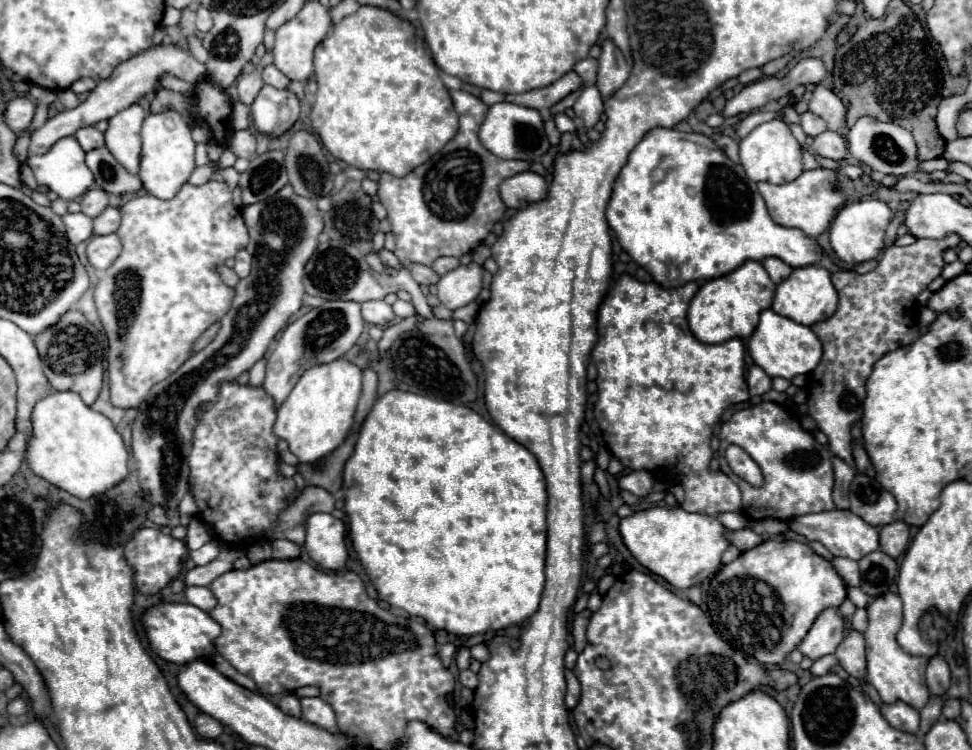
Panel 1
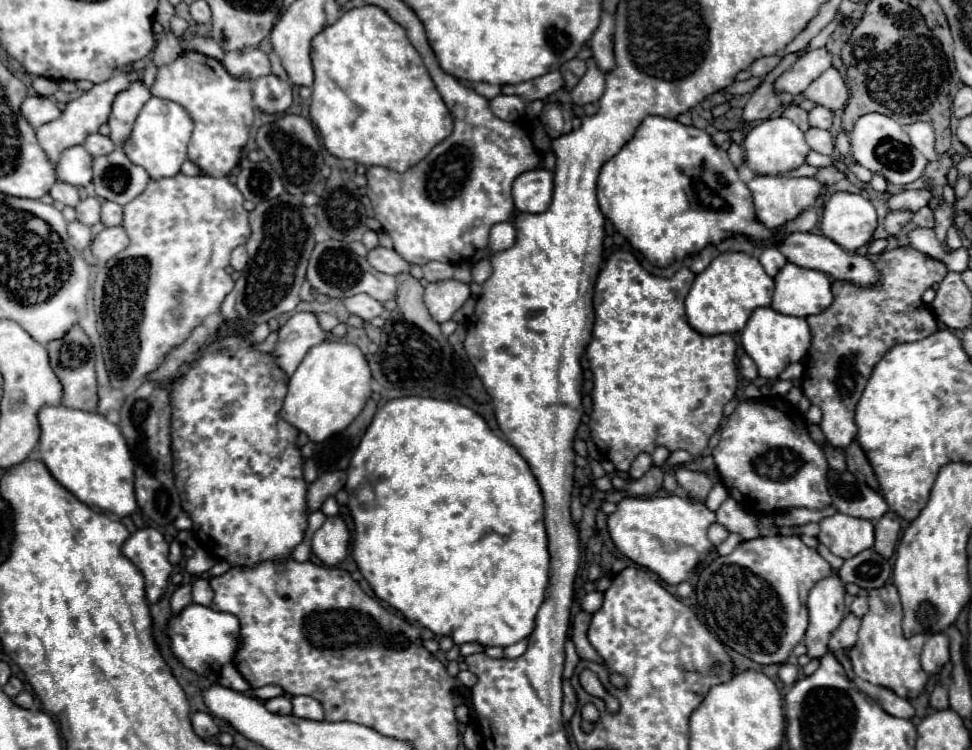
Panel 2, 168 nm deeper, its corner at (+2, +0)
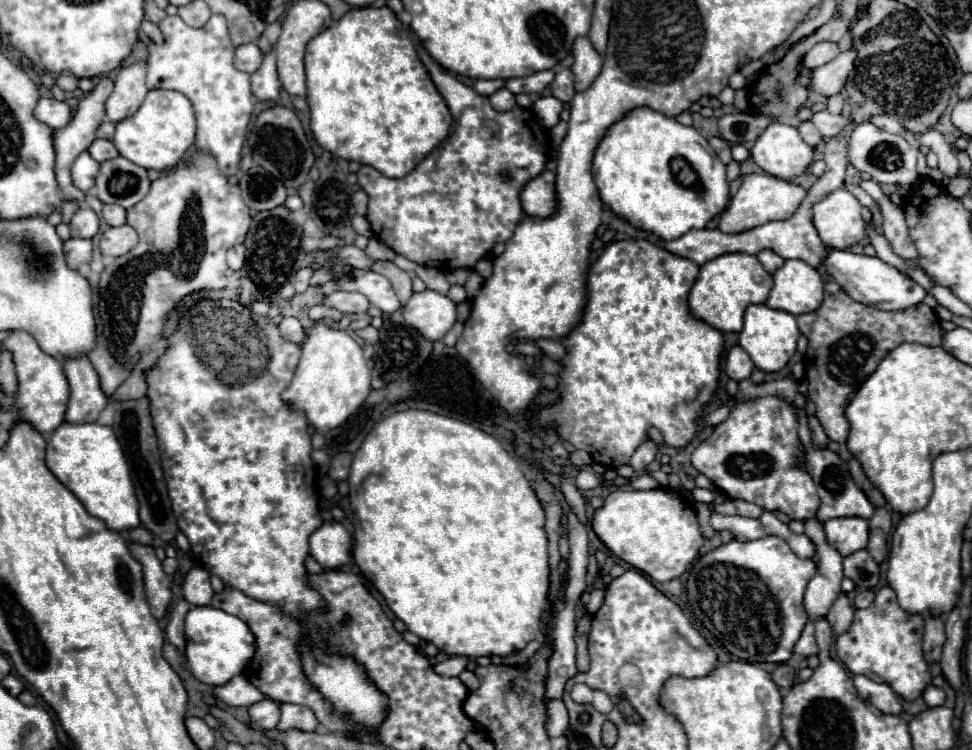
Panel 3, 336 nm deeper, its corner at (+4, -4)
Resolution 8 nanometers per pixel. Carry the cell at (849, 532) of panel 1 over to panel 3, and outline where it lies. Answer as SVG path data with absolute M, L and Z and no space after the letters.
M836 518L826 524L826 540L842 556L864 550L868 544L868 520L864 518Z

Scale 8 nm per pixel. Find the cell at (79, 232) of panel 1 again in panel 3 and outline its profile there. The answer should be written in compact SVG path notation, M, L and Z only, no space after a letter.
M70 238L64 242L64 252L70 268L78 268L84 262L90 262L92 258L92 240L84 238Z

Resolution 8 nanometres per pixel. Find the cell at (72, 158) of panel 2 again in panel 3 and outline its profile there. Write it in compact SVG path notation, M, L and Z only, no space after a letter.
M82 152L74 164L72 164L72 182L76 188L80 188L82 192L88 192L94 186L94 178L98 174L100 164L96 160L92 160L92 156L88 152Z

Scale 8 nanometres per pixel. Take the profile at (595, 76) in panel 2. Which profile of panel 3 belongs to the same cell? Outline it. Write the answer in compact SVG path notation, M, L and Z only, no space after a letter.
M578 38L572 46L572 54L574 54L572 72L576 76L574 80L576 92L584 92L584 88L588 88L588 84L592 84L592 80L596 80L596 76L600 74L602 56L592 48L588 38Z

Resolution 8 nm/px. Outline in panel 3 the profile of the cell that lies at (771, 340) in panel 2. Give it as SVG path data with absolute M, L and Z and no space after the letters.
M766 304L748 306L744 312L744 328L740 332L740 346L750 354L754 366L766 374L778 372L788 364L788 360L796 352L798 336L800 336L800 330L798 330L796 318L788 312L772 310Z

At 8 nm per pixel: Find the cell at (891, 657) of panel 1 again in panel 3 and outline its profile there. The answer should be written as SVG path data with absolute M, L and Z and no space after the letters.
M884 586L868 608L856 610L850 630L836 640L836 652L852 674L878 678L904 700L916 700L932 678L922 654L922 634L922 616L904 612L896 600L896 592L892 592L890 586Z

